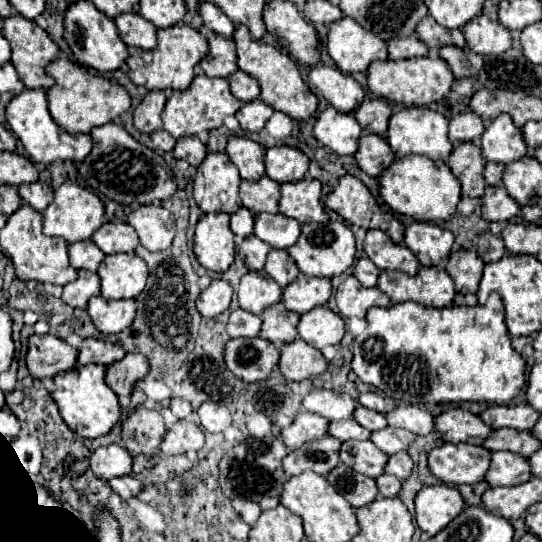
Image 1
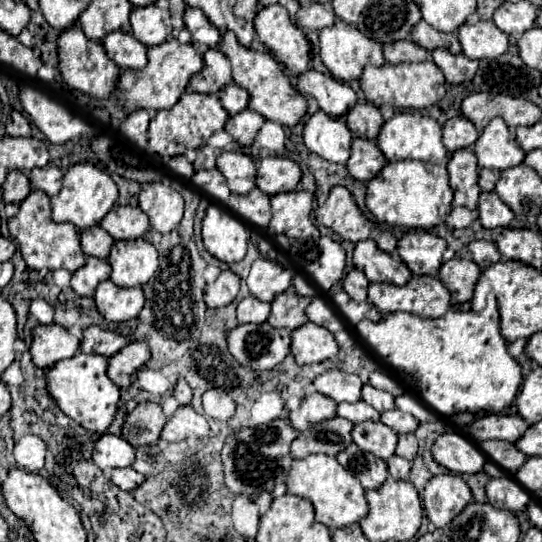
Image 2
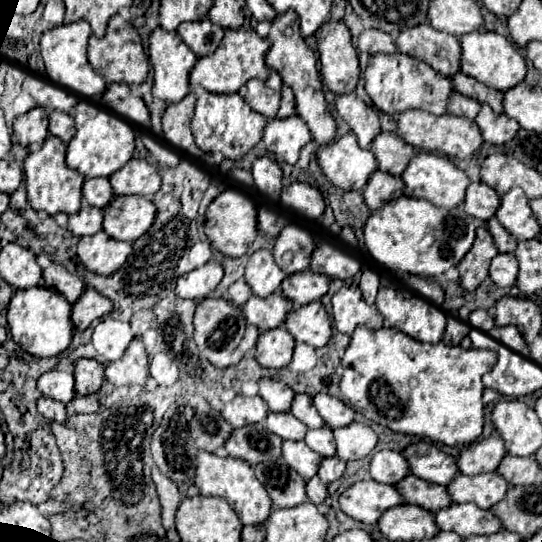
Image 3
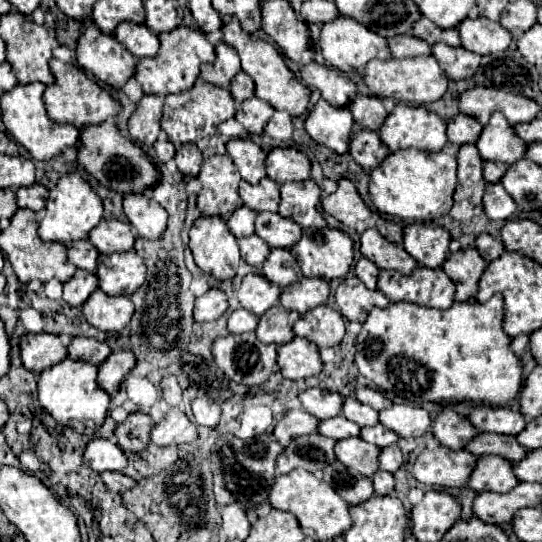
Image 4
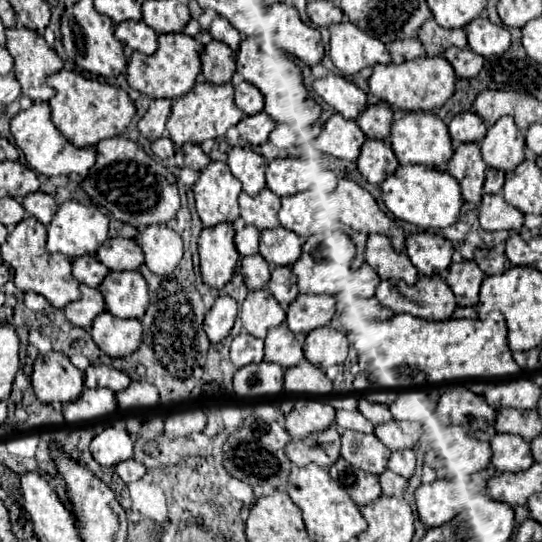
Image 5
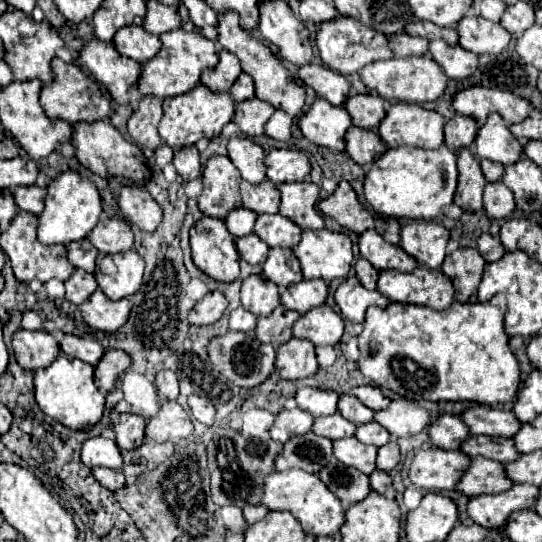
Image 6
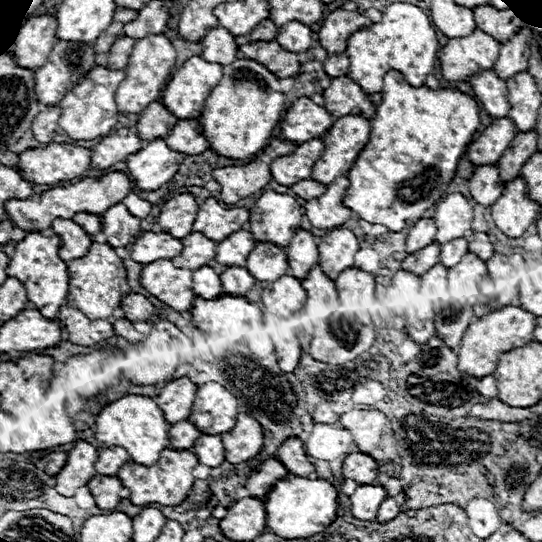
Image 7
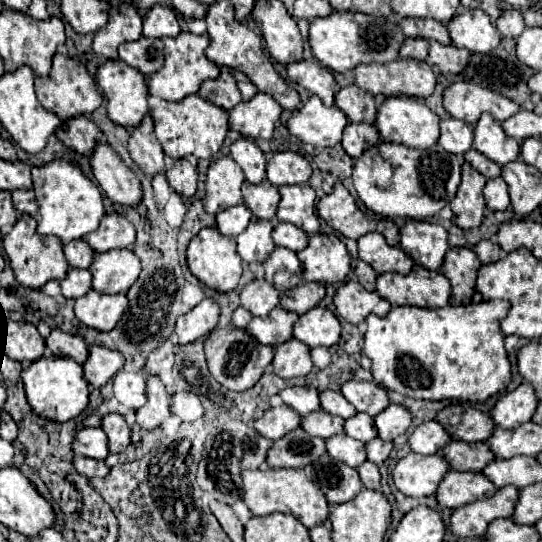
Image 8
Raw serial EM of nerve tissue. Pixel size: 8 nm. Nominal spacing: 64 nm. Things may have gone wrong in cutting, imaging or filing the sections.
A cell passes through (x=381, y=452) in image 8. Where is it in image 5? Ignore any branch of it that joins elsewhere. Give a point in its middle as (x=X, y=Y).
(x=403, y=463)

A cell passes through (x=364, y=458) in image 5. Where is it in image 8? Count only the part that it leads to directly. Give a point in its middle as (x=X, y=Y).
(x=351, y=452)

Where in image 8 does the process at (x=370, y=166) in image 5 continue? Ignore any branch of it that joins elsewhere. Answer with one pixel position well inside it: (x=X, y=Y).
(x=357, y=138)

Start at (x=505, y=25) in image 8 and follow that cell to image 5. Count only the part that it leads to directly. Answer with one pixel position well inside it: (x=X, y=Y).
(x=516, y=11)

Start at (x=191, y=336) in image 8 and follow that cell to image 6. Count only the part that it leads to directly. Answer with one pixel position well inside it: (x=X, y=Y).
(x=208, y=311)

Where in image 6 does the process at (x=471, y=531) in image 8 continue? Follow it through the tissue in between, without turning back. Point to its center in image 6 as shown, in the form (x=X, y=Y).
(x=489, y=512)

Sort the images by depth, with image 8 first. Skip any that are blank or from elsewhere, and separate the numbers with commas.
8, 3, 7, 6, 4, 2, 1, 5

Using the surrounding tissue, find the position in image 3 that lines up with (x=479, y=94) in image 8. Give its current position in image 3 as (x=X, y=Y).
(x=514, y=167)

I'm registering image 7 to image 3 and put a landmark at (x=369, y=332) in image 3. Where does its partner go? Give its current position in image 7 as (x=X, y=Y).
(x=351, y=193)

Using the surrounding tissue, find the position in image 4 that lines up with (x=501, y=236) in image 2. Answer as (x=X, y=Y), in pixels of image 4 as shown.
(x=506, y=229)

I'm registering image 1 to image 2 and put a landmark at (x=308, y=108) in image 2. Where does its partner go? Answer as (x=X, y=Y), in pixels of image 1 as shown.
(x=314, y=100)

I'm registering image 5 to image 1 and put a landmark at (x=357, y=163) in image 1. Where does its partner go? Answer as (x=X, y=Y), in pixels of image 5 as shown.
(x=357, y=168)

